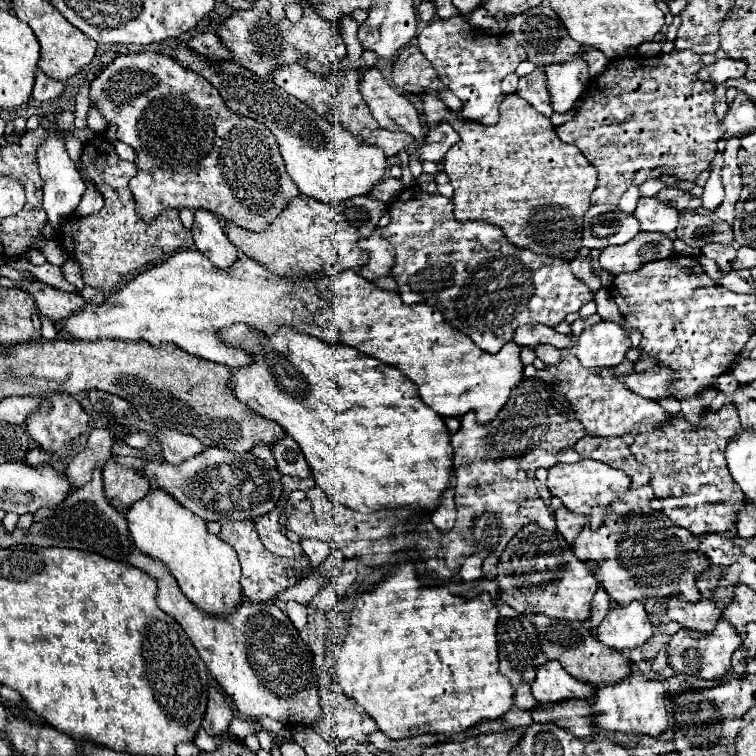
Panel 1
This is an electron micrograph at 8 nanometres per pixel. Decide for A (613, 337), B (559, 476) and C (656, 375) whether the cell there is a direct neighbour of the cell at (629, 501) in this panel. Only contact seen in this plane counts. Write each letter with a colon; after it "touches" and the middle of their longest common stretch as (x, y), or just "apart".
A: apart
B: touches (620, 496)
C: apart

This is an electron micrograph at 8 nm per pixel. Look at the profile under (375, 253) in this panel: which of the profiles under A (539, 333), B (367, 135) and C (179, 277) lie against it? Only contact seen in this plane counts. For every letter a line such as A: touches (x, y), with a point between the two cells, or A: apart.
A: apart
B: apart
C: touches (364, 277)

